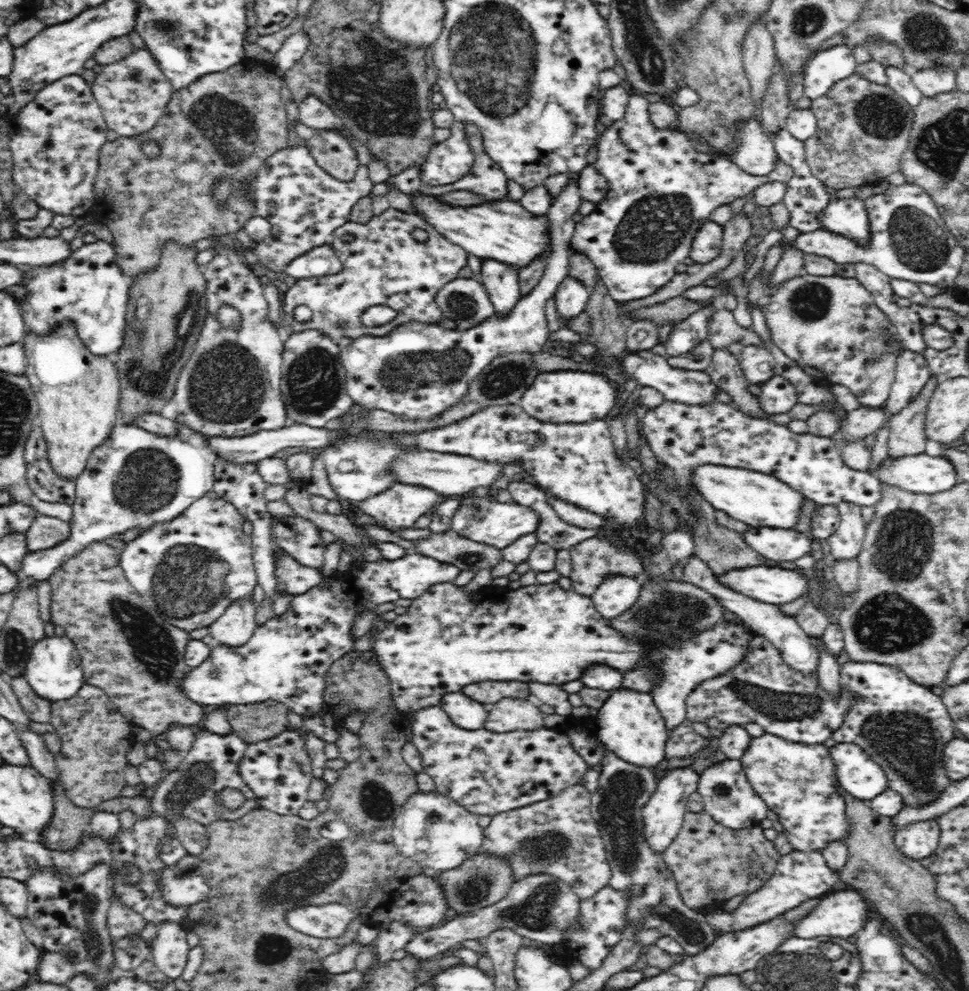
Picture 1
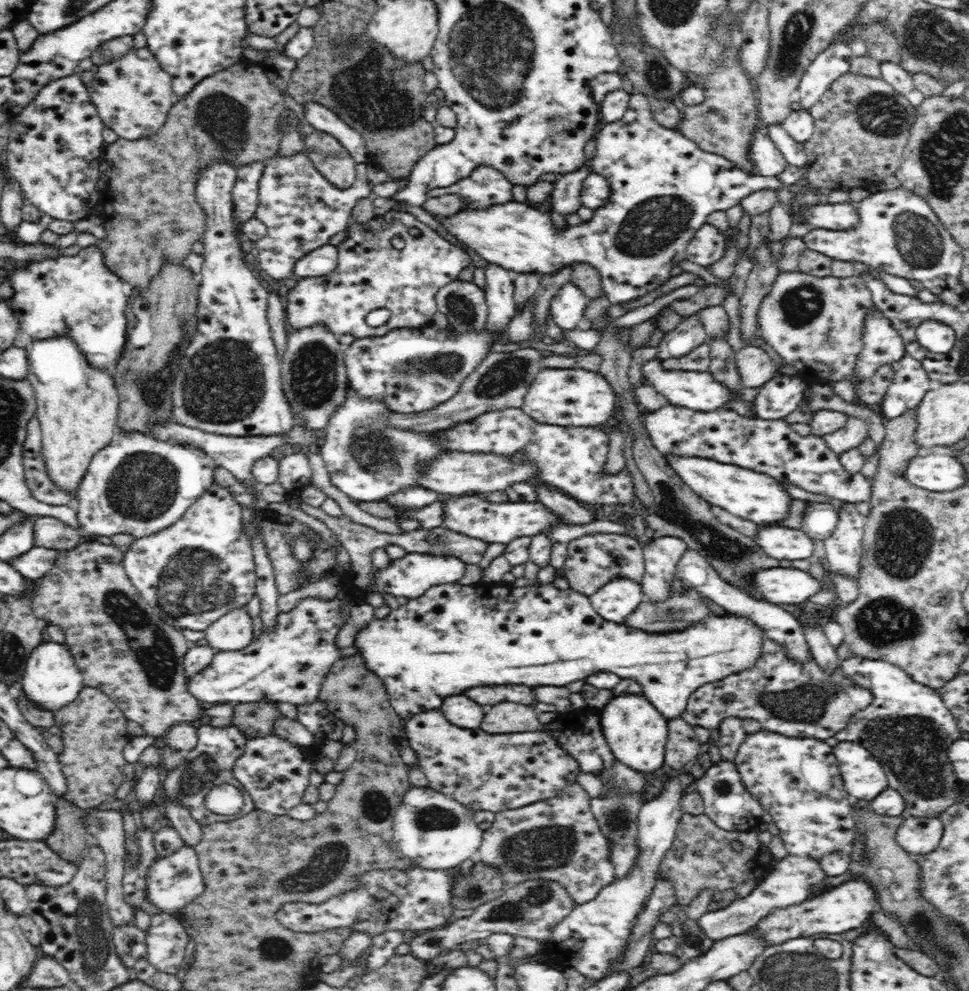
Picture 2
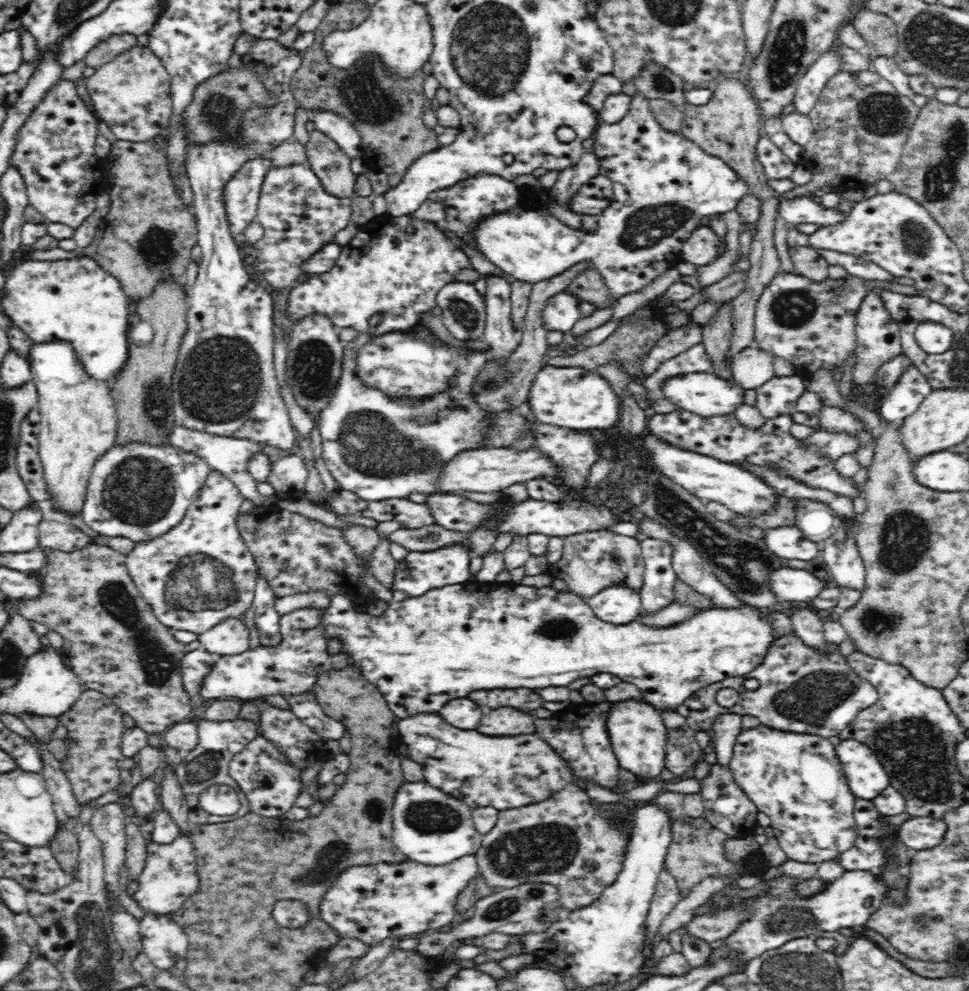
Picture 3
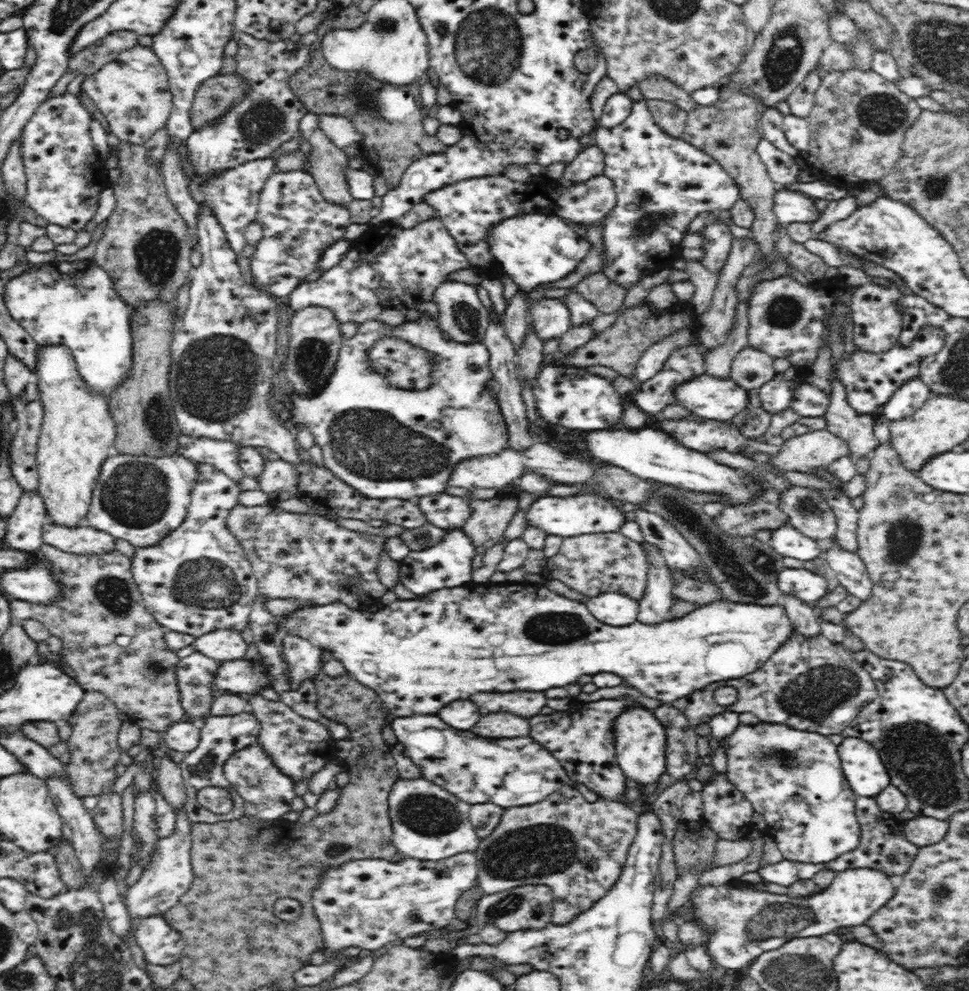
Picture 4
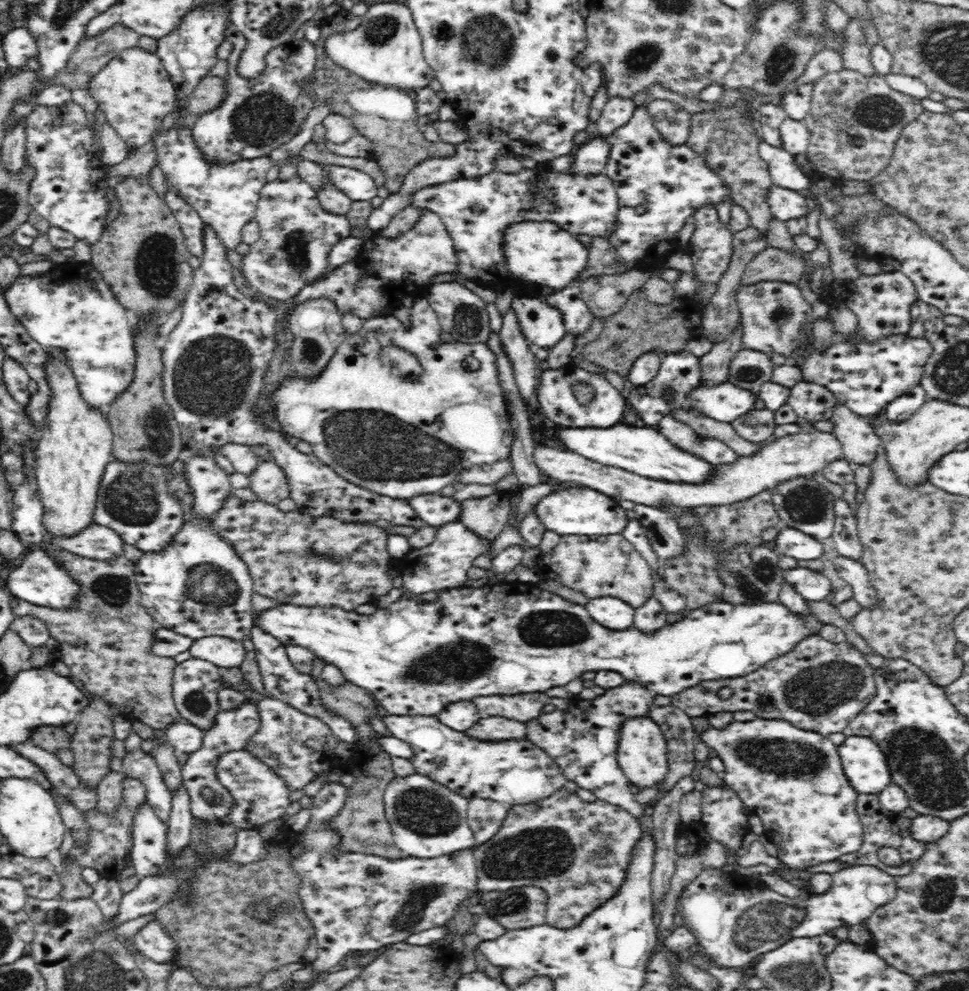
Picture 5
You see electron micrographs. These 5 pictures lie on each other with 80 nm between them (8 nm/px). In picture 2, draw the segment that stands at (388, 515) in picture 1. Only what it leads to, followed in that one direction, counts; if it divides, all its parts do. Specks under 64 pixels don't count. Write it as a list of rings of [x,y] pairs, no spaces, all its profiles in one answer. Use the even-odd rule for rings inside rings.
[[[416,486],[416,488],[406,488],[406,490],[400,490],[392,496],[386,496],[384,500],[388,505],[392,505],[396,509],[393,520],[409,519],[407,514],[417,508],[432,504],[443,497],[438,493],[422,486]]]

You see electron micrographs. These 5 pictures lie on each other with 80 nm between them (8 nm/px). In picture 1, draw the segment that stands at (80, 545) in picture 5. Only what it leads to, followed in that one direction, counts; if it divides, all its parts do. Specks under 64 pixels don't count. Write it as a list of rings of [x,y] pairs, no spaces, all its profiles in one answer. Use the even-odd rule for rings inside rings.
[[[38,515],[25,533],[28,551],[36,552],[68,540],[70,525],[59,518]]]

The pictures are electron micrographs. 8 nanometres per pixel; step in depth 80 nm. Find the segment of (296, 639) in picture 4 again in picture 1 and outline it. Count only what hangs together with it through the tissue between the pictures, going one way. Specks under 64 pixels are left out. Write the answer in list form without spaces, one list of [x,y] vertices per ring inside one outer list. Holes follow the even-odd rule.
[[[420,553],[407,554],[396,560],[383,558],[378,561],[367,562],[362,568],[354,565],[345,573],[336,572],[333,576],[325,578],[319,586],[314,586],[304,594],[294,595],[289,610],[257,626],[252,638],[246,644],[242,646],[219,644],[212,648],[210,656],[200,666],[186,672],[186,676],[180,680],[182,694],[204,707],[226,708],[230,705],[276,700],[302,718],[324,712],[324,709],[329,708],[323,699],[327,670],[332,663],[352,651],[355,640],[350,636],[350,628],[357,613],[362,610],[375,611],[378,604],[394,602],[398,598],[414,600],[434,584],[451,583],[461,573],[454,564],[440,562]]]

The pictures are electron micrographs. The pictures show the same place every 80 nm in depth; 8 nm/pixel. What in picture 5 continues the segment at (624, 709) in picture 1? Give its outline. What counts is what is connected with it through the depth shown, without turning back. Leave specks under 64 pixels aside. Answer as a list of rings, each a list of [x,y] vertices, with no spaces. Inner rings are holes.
[[[632,716],[624,720],[618,739],[617,761],[632,787],[654,788],[665,782],[669,765],[667,761],[667,740],[659,724],[649,716]]]

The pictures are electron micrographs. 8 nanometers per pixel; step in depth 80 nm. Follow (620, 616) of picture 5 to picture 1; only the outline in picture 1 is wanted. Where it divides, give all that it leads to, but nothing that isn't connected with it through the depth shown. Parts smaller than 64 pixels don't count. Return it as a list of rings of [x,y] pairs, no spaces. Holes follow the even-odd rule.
[[[606,576],[593,592],[592,602],[605,619],[618,618],[638,600],[641,583],[632,576]]]

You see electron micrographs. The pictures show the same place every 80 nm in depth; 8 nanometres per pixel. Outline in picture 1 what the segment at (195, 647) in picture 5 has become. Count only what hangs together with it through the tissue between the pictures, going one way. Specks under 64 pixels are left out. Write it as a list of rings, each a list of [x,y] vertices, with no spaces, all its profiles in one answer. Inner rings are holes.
[[[251,596],[234,602],[224,614],[209,626],[209,634],[219,644],[242,646],[246,644],[257,628],[256,606]]]

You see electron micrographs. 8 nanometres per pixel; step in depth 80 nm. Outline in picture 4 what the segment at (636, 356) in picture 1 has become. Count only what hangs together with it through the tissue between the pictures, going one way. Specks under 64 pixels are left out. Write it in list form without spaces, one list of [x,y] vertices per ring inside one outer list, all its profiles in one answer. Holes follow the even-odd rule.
[[[702,374],[690,382],[682,382],[674,388],[674,397],[678,405],[682,405],[690,412],[696,414],[703,420],[732,422],[738,412],[748,407],[748,393],[745,388],[740,388],[730,378],[716,378],[709,374]]]

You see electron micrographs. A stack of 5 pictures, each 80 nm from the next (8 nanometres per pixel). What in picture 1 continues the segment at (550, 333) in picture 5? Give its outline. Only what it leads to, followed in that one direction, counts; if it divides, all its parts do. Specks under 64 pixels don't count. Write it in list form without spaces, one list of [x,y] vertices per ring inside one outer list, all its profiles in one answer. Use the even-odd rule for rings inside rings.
[[[568,275],[556,289],[553,297],[560,318],[566,319],[568,323],[585,311],[591,292],[590,288]]]

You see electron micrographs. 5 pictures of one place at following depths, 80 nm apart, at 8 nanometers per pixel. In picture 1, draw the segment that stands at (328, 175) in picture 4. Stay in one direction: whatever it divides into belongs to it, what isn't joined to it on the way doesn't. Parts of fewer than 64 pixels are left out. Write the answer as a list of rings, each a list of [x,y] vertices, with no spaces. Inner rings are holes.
[[[339,130],[315,131],[305,145],[320,168],[336,180],[352,180],[361,165],[349,137]]]

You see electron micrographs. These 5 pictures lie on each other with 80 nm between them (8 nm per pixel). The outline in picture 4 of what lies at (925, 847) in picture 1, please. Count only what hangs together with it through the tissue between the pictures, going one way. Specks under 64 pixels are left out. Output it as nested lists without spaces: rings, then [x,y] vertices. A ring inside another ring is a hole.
[[[917,816],[905,821],[905,838],[915,846],[922,848],[928,845],[936,845],[947,834],[949,824],[945,820],[934,817]]]

